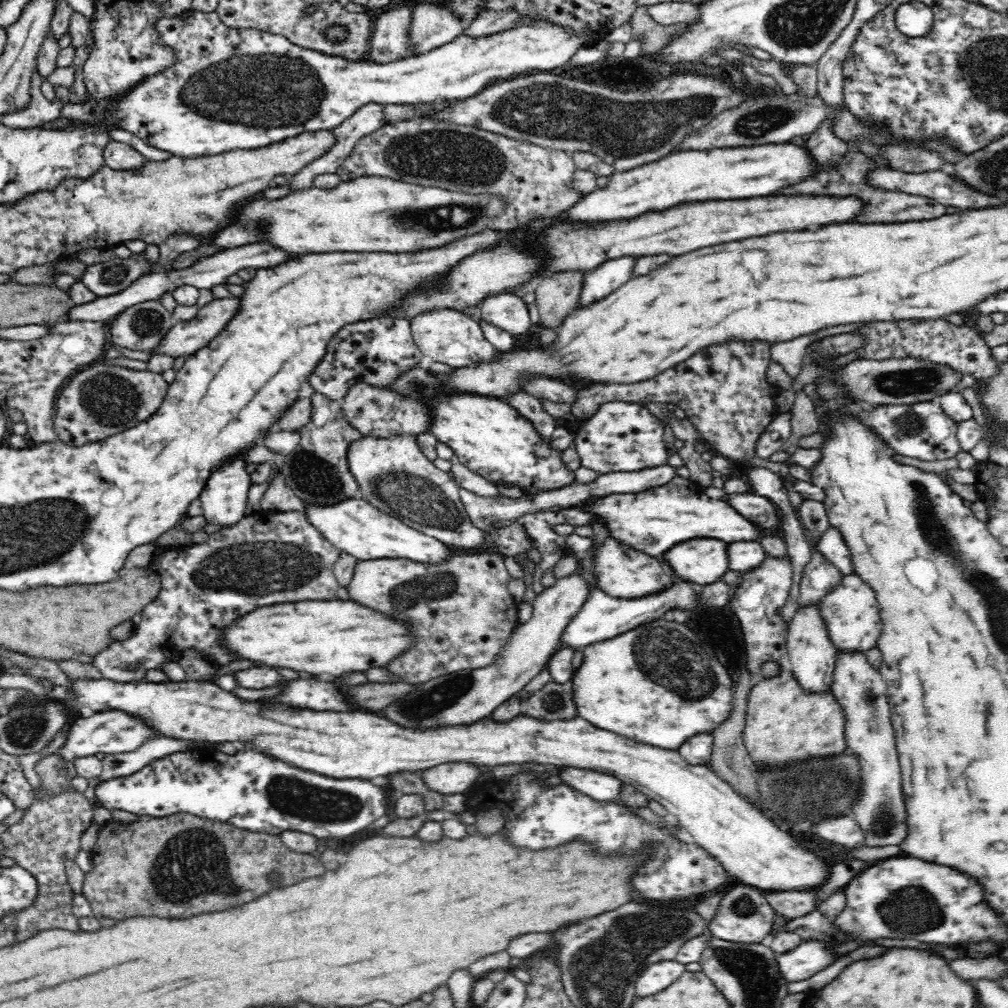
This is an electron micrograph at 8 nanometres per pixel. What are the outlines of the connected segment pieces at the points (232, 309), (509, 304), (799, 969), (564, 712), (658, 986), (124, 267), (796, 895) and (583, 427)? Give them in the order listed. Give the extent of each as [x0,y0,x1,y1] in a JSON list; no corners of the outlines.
[[149,299,240,358],[480,294,532,334],[775,939,832,982],[521,682,578,722],[636,960,686,996],[81,244,160,297],[765,892,814,920],[564,402,671,475]]

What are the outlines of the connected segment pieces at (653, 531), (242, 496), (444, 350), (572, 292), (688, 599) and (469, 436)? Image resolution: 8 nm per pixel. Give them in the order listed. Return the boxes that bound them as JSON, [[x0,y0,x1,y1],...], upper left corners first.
[[559,476,763,558],[201,454,251,529],[410,308,502,368],[534,272,584,328],[559,577,698,650],[390,364,576,495]]

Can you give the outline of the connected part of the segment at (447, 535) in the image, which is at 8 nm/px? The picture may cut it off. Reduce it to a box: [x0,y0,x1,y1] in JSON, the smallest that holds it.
[347,433,488,549]

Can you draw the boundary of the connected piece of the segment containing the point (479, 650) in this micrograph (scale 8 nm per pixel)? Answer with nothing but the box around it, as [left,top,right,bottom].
[348,554,519,684]

